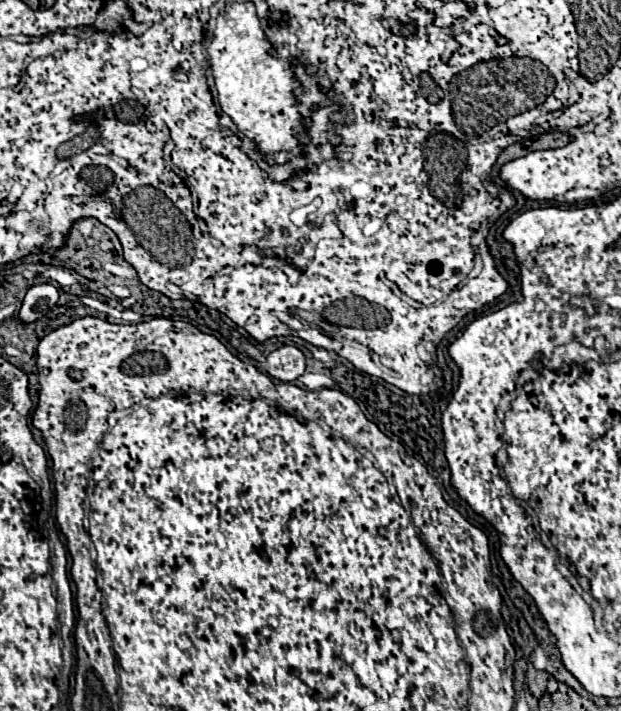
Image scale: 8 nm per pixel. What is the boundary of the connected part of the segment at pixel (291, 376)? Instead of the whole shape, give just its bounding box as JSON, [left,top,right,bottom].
[266,346,304,382]

